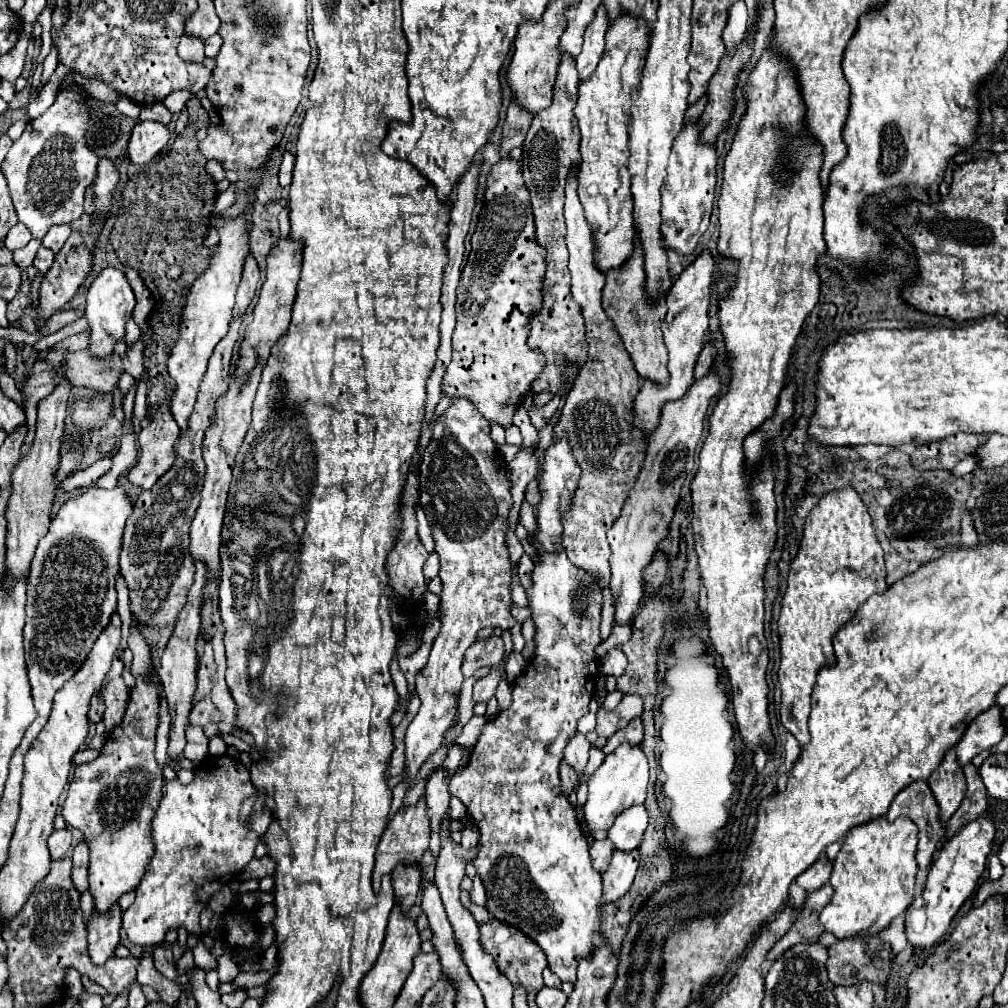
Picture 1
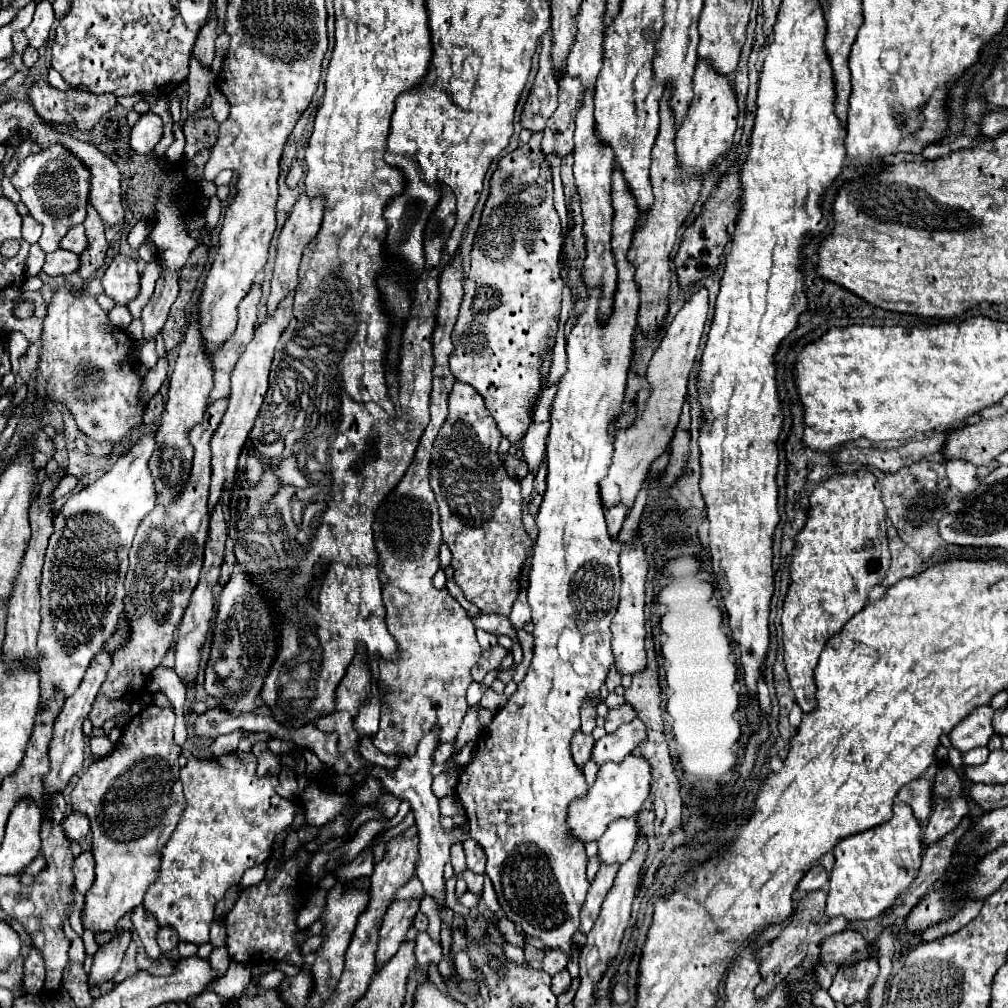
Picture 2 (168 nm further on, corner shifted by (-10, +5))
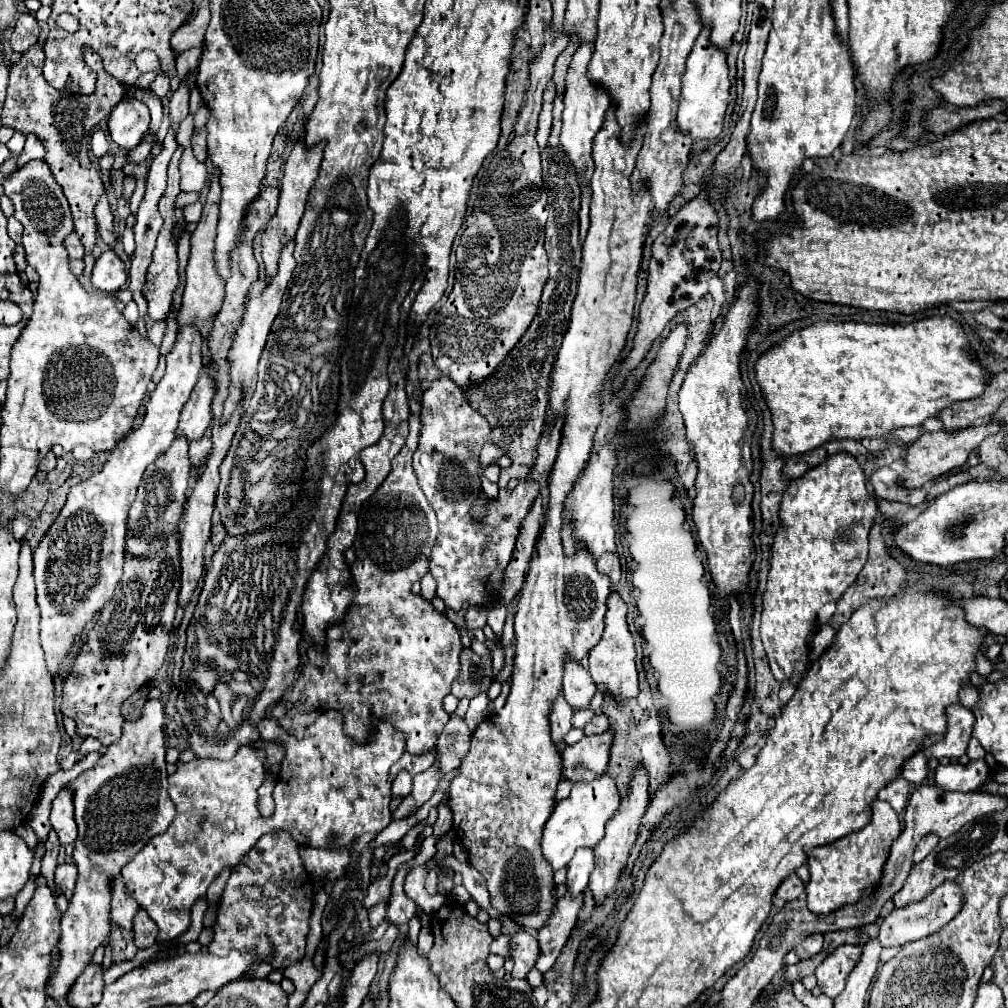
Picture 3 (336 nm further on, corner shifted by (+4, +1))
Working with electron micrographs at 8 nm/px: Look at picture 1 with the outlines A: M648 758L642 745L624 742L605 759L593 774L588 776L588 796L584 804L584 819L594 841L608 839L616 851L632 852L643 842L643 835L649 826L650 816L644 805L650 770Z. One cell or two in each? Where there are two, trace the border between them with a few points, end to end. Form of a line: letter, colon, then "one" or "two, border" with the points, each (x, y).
A: two, border (643, 804), (637, 803), (626, 808), (609, 827), (607, 832), (608, 838)

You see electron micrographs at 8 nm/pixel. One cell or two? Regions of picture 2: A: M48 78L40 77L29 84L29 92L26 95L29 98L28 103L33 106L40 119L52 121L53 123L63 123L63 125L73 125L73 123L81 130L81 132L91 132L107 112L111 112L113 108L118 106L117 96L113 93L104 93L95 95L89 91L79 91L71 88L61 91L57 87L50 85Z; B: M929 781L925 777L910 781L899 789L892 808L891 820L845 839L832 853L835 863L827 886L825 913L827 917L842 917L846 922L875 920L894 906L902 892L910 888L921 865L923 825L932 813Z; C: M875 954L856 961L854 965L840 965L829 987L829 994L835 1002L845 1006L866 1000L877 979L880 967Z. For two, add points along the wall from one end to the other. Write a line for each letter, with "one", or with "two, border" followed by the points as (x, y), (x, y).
A: one
B: two, border (895, 801), (906, 803), (915, 818), (922, 825)
C: one

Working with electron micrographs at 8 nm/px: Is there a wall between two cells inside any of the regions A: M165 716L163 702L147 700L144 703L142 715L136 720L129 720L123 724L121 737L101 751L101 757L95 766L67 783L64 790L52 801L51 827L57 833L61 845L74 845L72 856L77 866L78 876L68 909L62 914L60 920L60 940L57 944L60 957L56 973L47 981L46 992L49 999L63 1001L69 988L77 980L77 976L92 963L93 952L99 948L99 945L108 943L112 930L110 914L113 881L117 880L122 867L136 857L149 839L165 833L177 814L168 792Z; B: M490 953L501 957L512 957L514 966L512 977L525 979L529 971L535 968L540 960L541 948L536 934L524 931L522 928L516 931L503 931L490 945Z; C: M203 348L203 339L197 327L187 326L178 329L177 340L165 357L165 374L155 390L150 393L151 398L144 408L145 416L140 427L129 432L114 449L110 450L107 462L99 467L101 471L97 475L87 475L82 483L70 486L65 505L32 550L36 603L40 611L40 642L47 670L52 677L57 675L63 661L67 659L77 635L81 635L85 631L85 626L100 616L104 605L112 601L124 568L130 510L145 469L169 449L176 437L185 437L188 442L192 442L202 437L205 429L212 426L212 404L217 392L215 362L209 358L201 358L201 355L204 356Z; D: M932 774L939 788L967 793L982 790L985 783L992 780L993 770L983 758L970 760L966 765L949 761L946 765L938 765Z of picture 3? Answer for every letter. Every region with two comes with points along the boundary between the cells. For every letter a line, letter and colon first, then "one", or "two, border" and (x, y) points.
A: two, border (64, 789), (66, 788), (71, 794), (73, 818), (77, 827), (77, 836), (73, 844)
B: one
C: two, border (203, 359), (196, 382), (179, 413), (176, 426), (176, 433), (178, 435)
D: one

